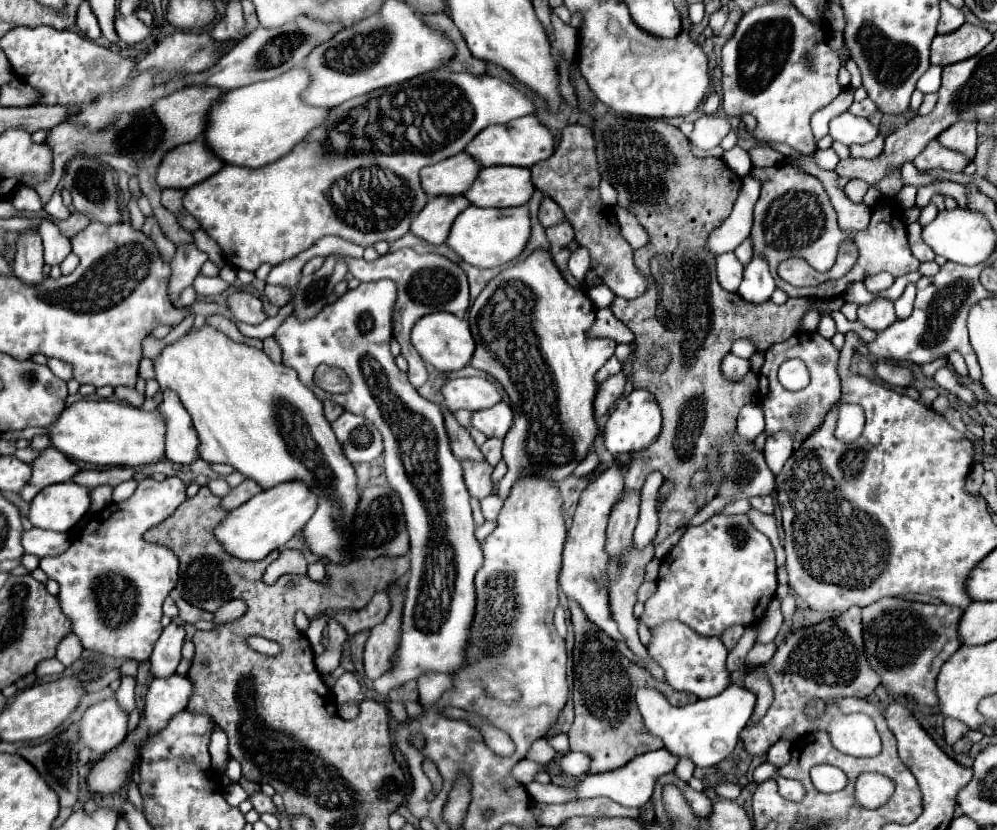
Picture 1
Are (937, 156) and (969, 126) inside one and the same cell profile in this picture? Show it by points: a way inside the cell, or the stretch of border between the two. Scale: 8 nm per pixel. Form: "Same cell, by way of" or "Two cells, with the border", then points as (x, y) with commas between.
Two cells, with the border (936, 140), (946, 148), (955, 151), (960, 151), (961, 153), (966, 154), (967, 157), (970, 157), (970, 160)

